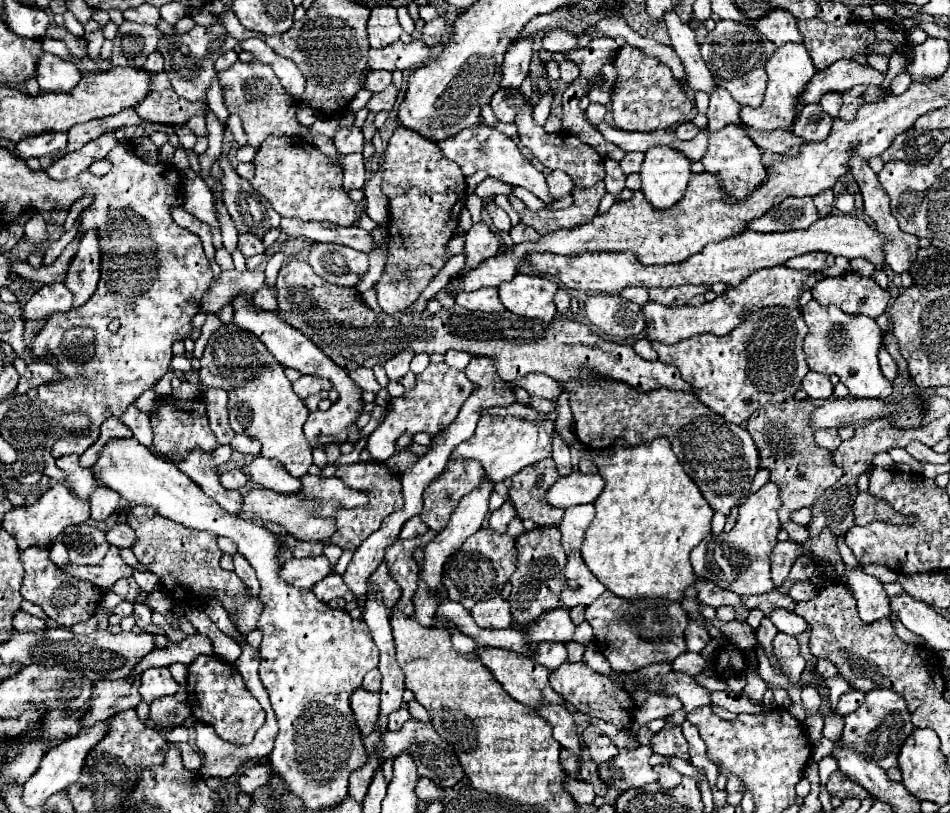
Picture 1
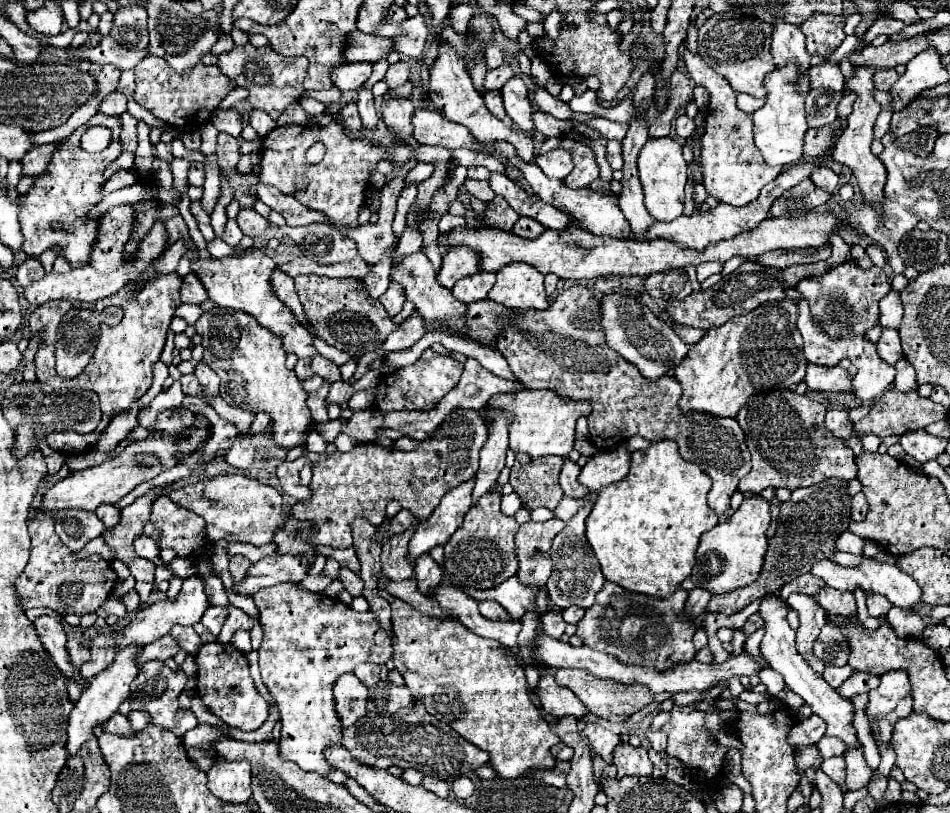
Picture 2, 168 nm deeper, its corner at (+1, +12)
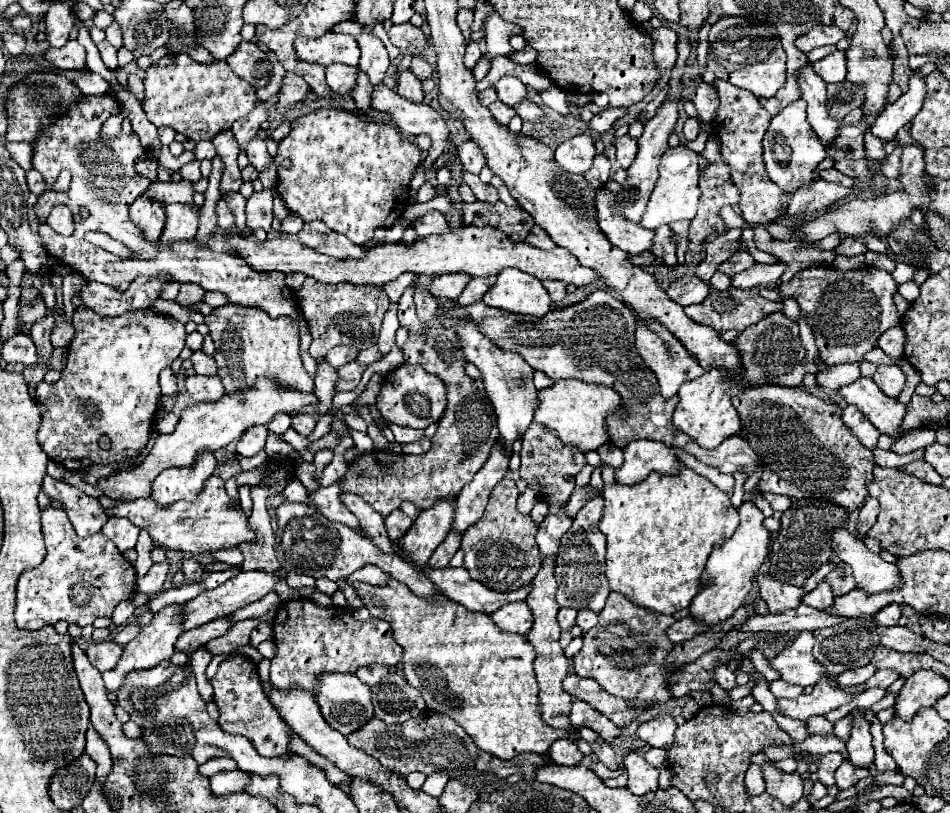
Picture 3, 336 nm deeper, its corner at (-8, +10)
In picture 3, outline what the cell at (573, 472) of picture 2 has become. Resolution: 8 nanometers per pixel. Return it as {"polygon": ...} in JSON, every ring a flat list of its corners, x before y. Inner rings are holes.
{"polygon":[[598,492,586,500,586,504,576,514,570,530,562,536,560,554,556,558,556,582,558,582,556,602,560,606,576,608,576,610,588,608,588,610,600,612,606,604,610,586,606,580,606,564,604,564,606,540,598,528,602,520,602,510,604,510,604,498]]}

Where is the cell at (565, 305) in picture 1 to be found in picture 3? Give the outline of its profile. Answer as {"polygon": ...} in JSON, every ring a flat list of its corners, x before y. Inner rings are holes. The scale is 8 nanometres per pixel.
{"polygon":[[544,280,544,286,546,286,546,290,548,290,548,294,550,294,550,298,552,298,552,302,560,302,560,300,564,300,564,296,566,296,566,284,564,282,554,282,554,280]]}

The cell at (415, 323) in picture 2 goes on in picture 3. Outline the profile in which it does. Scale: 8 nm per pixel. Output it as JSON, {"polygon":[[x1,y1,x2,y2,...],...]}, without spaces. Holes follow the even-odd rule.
{"polygon":[[420,290,414,292,414,304,416,304,416,314,422,322,430,322,436,316,436,300,432,294,420,294]]}

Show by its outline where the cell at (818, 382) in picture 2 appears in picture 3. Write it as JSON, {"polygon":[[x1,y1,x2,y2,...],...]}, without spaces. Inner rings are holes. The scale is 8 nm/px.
{"polygon":[[858,378,852,384,838,388,840,396,860,408,860,412,882,432,890,434,892,438,900,438,900,422,904,418,904,404,888,398,874,386,872,378]]}

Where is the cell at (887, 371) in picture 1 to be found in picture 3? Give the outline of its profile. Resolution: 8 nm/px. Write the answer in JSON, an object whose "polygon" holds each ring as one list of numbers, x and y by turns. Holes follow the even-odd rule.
{"polygon":[[894,326,890,330,886,330,880,338,878,338,878,346,890,356,890,358,904,358,904,344,906,344,906,334,900,326]]}

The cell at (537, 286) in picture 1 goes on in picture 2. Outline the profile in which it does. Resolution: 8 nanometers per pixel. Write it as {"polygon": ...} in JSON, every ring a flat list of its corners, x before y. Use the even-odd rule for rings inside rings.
{"polygon":[[529,264,503,266,497,272,497,282,487,298,511,310,545,310,549,306,543,274,539,274]]}

